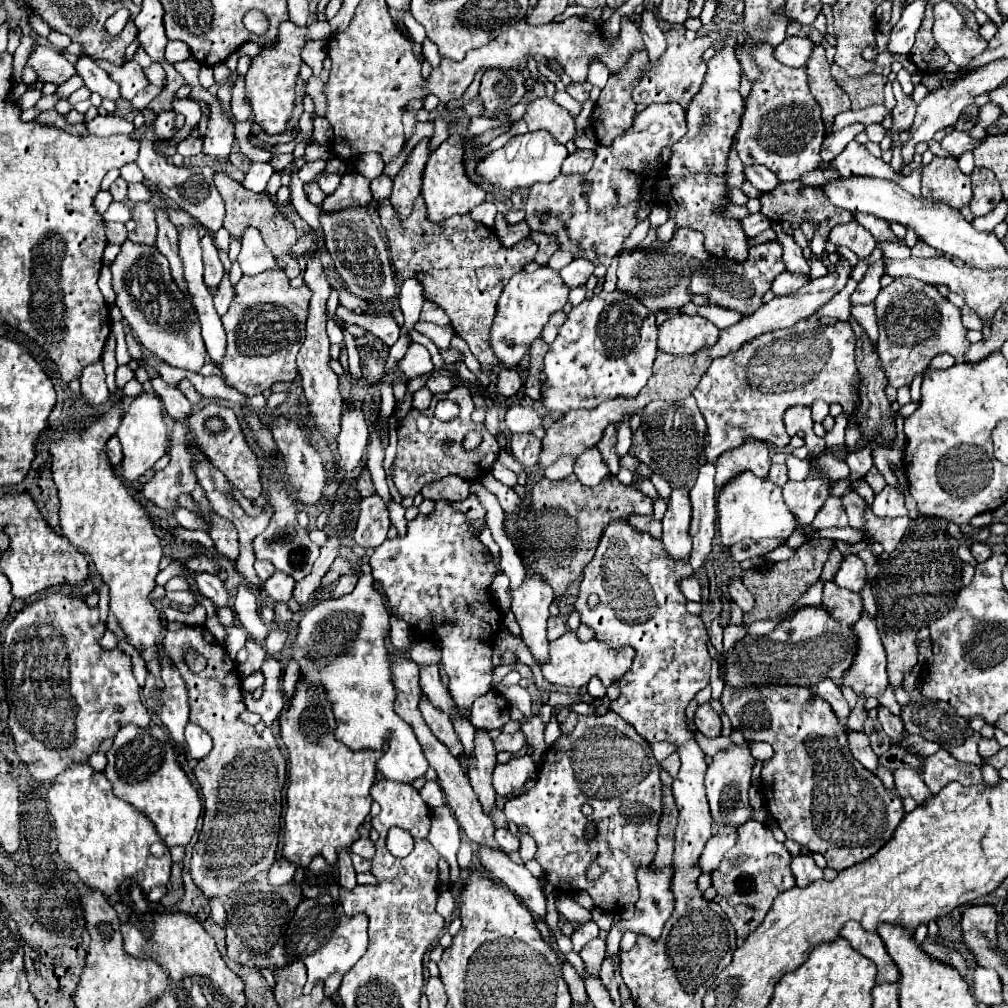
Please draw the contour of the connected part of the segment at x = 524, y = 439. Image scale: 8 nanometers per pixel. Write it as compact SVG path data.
M533 434L511 436L509 448L511 448L511 454L517 462L521 462L525 468L531 468L537 464L537 456L541 452L541 440L537 440Z

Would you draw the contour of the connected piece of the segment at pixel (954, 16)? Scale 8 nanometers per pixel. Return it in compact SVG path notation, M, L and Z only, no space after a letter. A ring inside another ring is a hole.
M939 2L933 8L933 38L953 64L965 68L975 56L985 52L987 40L973 32L951 2Z

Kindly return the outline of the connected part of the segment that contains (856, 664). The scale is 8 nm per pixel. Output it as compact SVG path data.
M863 610L861 618L853 624L853 634L857 640L857 652L839 684L853 688L853 692L863 698L881 696L889 686L885 672L885 648L875 620L867 614L867 610Z

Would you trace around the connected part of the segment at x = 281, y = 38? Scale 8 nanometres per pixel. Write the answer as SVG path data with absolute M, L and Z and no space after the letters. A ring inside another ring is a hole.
M285 20L279 24L279 34L275 38L275 42L271 46L263 46L261 52L251 58L251 66L249 66L249 72L245 74L245 98L251 102L251 116L253 116L253 122L251 124L257 124L267 136L279 136L287 130L287 124L289 124L289 118L291 118L291 112L295 108L295 84L297 84L297 78L299 78L299 70L301 70L301 50L309 44L309 42L315 42L315 40L327 40L331 36L331 28L329 28L329 22L327 20L315 20L307 26L297 26L293 24L291 20Z

